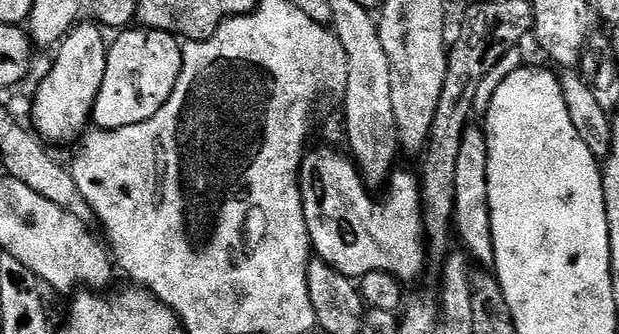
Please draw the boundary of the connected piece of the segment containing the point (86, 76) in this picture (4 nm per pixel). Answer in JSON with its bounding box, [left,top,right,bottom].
[33,23,108,143]

